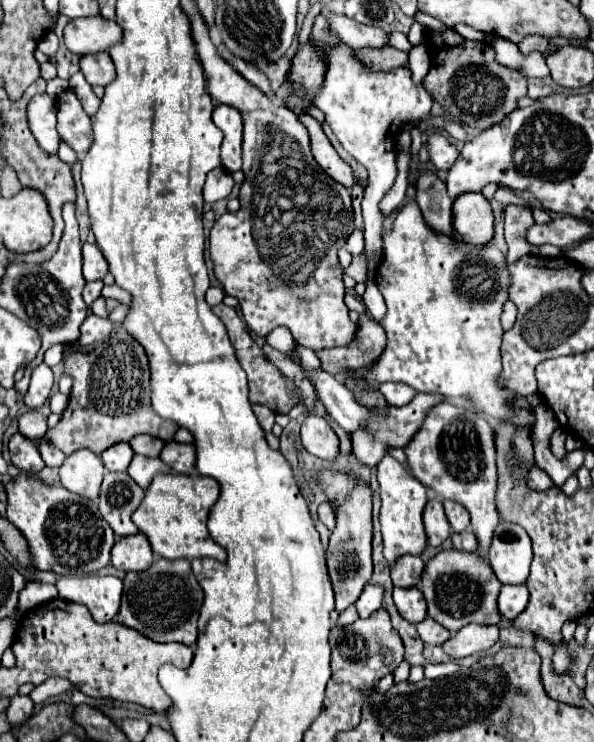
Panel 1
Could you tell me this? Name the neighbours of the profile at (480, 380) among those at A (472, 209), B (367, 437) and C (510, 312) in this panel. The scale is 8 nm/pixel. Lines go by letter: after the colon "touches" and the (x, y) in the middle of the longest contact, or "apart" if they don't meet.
A: touches (473, 244)
B: touches (436, 393)
C: touches (500, 316)

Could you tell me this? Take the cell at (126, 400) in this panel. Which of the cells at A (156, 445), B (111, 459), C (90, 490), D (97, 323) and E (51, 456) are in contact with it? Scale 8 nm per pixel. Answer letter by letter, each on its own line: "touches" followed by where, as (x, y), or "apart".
A: touches (148, 434)
B: touches (112, 445)
C: touches (84, 448)
D: touches (105, 338)
E: touches (55, 447)

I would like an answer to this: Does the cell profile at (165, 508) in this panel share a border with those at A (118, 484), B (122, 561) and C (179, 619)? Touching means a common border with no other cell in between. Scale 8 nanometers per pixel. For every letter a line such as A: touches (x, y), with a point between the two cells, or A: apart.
A: touches (135, 510)
B: touches (148, 542)
C: touches (172, 559)

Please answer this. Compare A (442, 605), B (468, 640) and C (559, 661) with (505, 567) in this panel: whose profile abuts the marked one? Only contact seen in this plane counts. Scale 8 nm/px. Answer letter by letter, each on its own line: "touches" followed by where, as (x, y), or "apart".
A: touches (493, 572)
B: apart
C: apart

